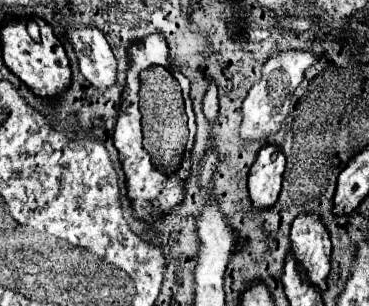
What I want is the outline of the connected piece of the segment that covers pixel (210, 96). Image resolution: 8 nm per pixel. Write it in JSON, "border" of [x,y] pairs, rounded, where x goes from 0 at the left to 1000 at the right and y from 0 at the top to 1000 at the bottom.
{"border":[[[575,261],[558,307],[553,307],[553,327],[547,327],[547,366],[558,379],[558,392],[569,405],[585,399],[591,386],[591,288],[585,288],[585,268]]]}

